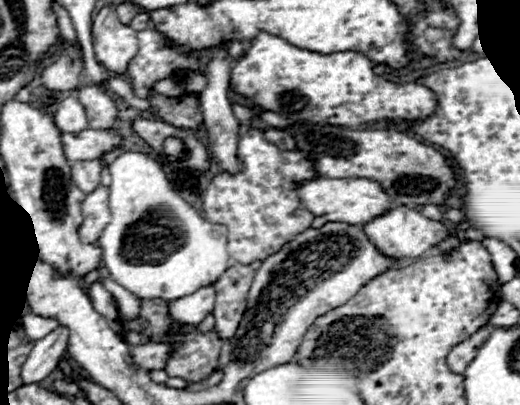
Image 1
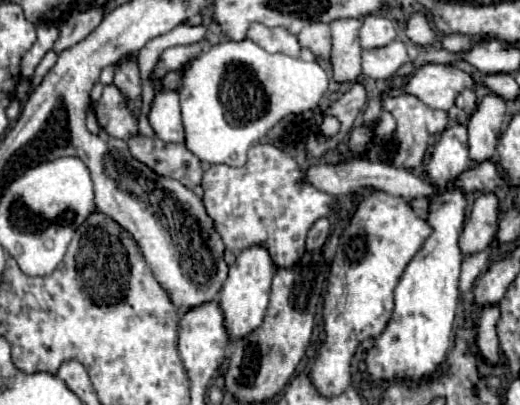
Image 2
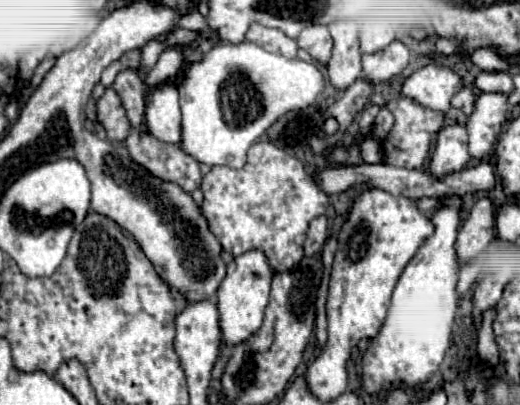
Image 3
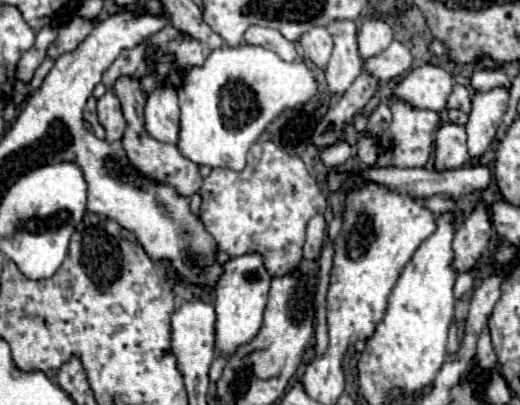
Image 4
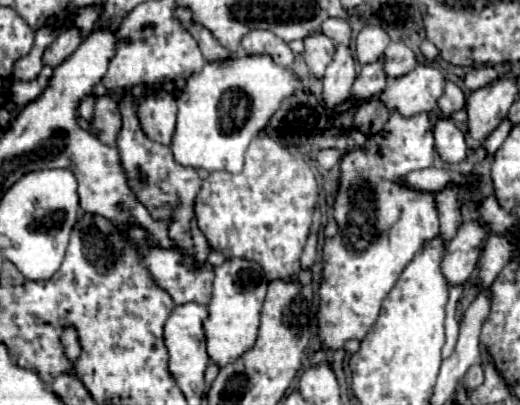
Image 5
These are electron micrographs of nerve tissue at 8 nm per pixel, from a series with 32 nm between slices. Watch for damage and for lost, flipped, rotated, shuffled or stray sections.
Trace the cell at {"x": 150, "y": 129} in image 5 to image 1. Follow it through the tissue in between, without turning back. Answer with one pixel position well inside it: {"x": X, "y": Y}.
{"x": 192, "y": 309}

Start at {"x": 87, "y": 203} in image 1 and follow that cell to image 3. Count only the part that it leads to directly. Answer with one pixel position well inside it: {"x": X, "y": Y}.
{"x": 273, "y": 40}

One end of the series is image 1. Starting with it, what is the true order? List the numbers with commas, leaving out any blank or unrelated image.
1, 2, 3, 4, 5

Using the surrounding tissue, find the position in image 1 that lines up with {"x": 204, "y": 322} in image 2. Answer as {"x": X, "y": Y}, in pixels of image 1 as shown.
{"x": 387, "y": 238}

